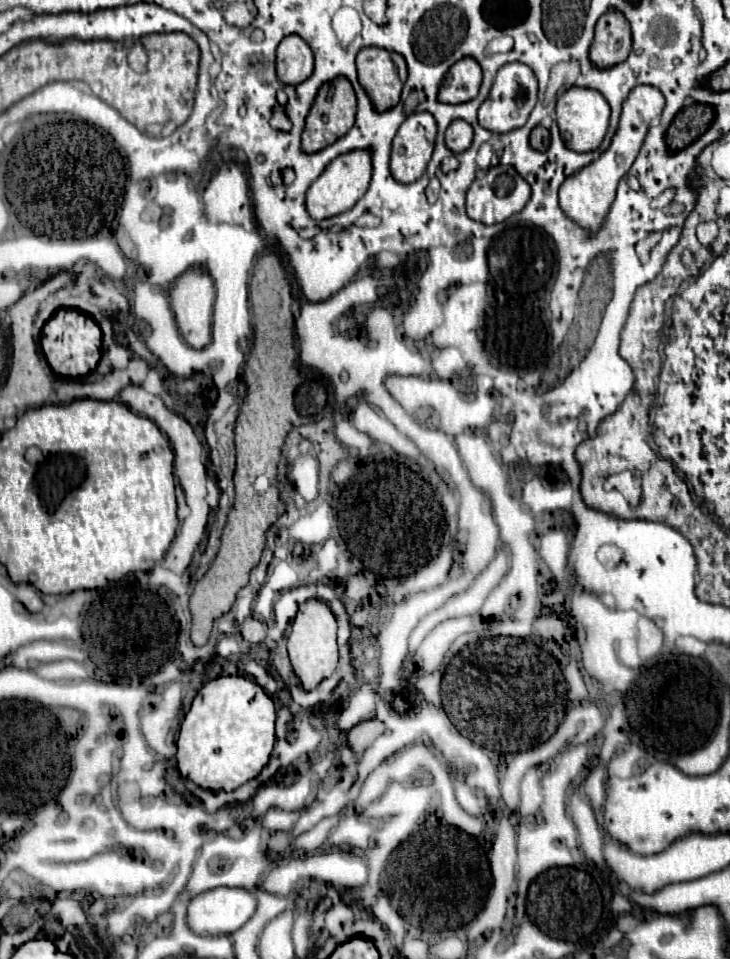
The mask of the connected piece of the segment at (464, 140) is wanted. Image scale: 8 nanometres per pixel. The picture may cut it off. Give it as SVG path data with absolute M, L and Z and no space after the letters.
M454 120L446 130L446 146L454 154L464 152L472 144L472 134L474 134L474 130L466 120Z

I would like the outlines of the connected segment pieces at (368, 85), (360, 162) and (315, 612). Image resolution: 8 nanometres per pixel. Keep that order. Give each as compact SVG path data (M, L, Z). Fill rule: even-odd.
M362 48L356 54L358 80L370 94L376 110L388 110L400 100L406 82L406 62L400 54L382 48Z
M350 150L338 158L334 158L326 170L318 176L318 180L308 188L306 208L314 220L330 218L340 212L350 210L370 186L372 180L372 152L370 150Z
M312 598L300 606L292 632L288 636L288 654L290 654L292 668L306 690L316 688L324 678L328 678L334 672L334 668L338 664L336 628L338 628L336 616L326 602Z

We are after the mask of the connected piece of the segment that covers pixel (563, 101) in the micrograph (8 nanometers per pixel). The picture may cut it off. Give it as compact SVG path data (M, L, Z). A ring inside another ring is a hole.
M572 86L558 96L556 116L558 116L556 122L560 126L560 134L568 144L568 148L576 152L588 152L588 150L596 150L606 134L608 120L610 120L610 106L606 104L606 98L598 90Z

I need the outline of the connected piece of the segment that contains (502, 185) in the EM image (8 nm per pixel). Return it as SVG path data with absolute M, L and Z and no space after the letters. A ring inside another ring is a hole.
M498 164L472 182L466 194L466 210L470 218L484 224L494 224L506 220L514 212L520 212L528 200L530 200L530 184L514 170L514 166Z

